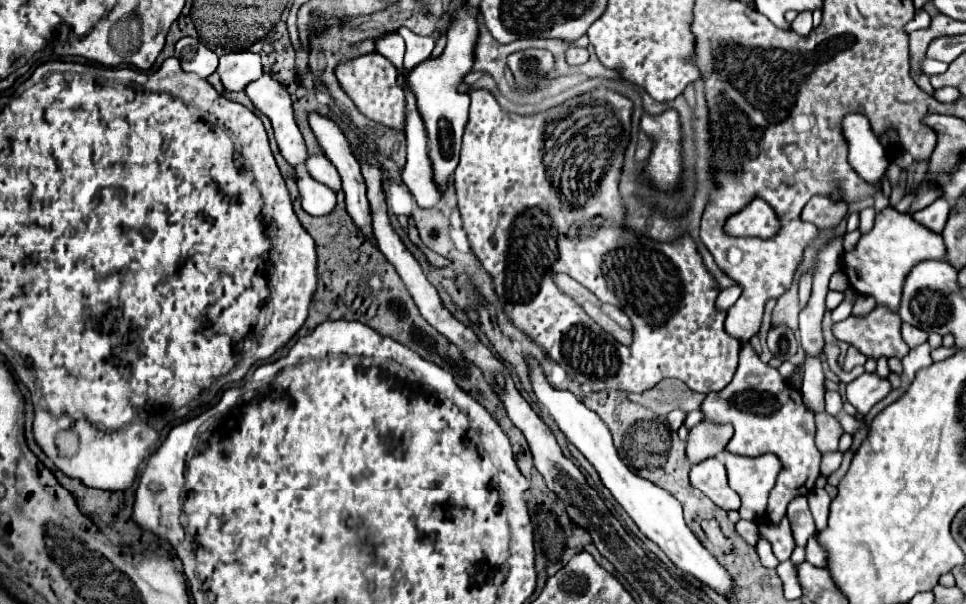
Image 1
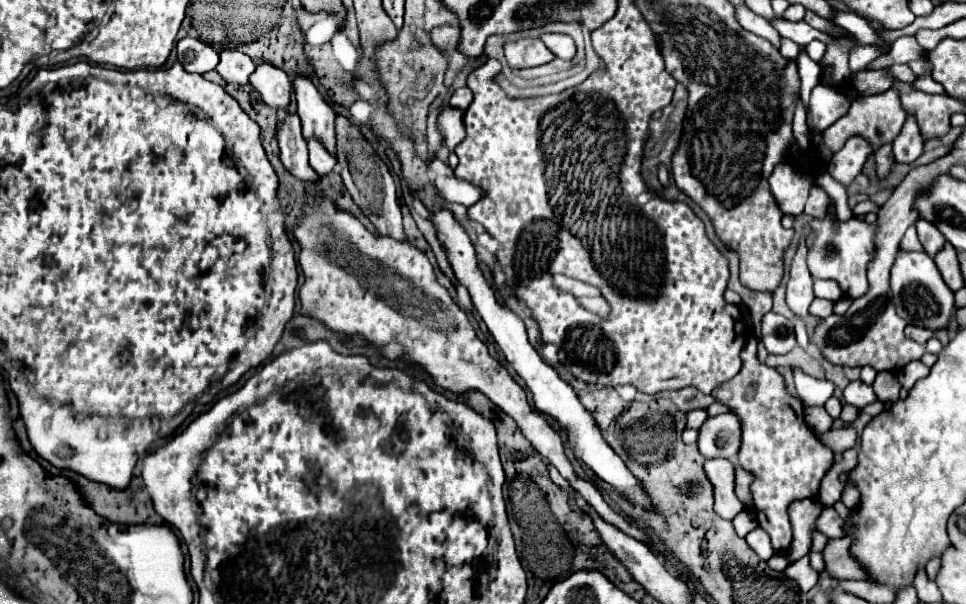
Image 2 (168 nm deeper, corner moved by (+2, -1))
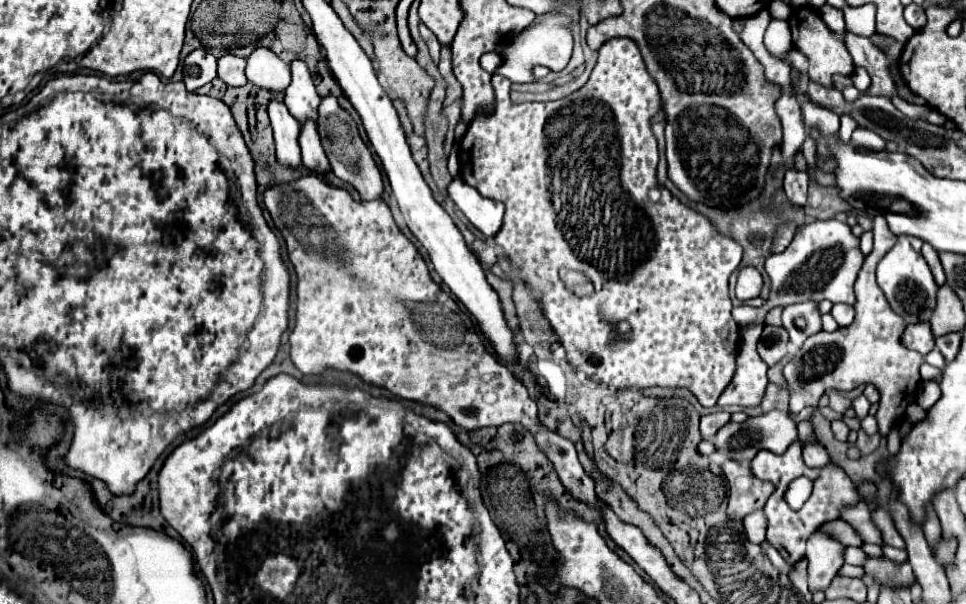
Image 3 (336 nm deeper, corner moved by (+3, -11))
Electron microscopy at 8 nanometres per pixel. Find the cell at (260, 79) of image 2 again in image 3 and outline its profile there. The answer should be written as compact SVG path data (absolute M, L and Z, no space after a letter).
M258 47L248 57L246 77L260 89L280 93L290 85L290 65L280 61L272 51Z

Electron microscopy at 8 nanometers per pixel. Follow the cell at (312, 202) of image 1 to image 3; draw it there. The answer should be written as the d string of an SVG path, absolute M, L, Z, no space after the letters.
M270 101L268 105L268 115L270 123L274 129L274 143L276 143L276 159L278 163L286 163L290 169L302 167L302 157L300 157L300 123L290 115L284 103L280 101Z

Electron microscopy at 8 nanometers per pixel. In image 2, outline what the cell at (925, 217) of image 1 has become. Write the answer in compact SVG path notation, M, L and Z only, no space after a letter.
M919 219L915 225L917 225L919 241L921 241L925 253L929 257L935 257L945 247L945 237L941 237L941 233L933 227L933 223L929 223L925 219Z

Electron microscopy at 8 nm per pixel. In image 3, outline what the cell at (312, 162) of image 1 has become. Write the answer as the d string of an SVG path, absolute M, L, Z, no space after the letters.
M308 121L302 125L298 141L300 141L300 149L302 149L302 163L310 171L314 171L314 173L330 171L330 163L324 153L324 147L322 147L322 141L320 141L314 121Z

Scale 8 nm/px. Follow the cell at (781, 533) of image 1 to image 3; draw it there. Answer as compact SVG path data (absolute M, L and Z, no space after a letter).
M836 519L836 521L826 521L826 523L822 523L818 529L824 531L826 535L834 537L834 539L836 539L838 543L842 543L842 545L854 545L854 547L860 547L860 545L862 545L862 539L856 535L856 531L854 531L846 521L840 521L840 519Z

